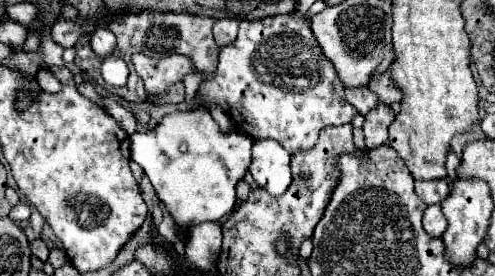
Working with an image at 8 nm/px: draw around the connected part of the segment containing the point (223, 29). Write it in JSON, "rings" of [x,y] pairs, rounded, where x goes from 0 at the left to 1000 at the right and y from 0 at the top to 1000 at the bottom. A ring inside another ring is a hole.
{"rings":[[[473,62],[461,69],[440,69],[432,83],[432,141],[440,156],[440,170],[453,170],[461,156],[469,156],[481,127],[481,76]]]}

